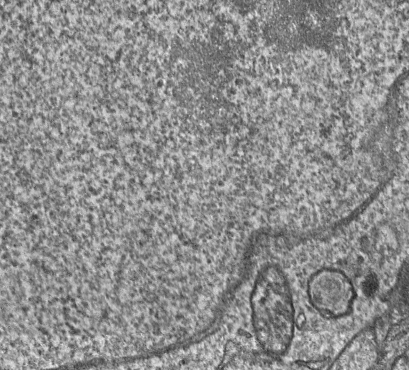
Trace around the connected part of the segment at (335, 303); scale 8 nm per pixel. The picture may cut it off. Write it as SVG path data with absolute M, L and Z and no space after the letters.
M323 269L312 276L308 293L312 304L326 317L347 313L354 295L347 277L330 269Z

